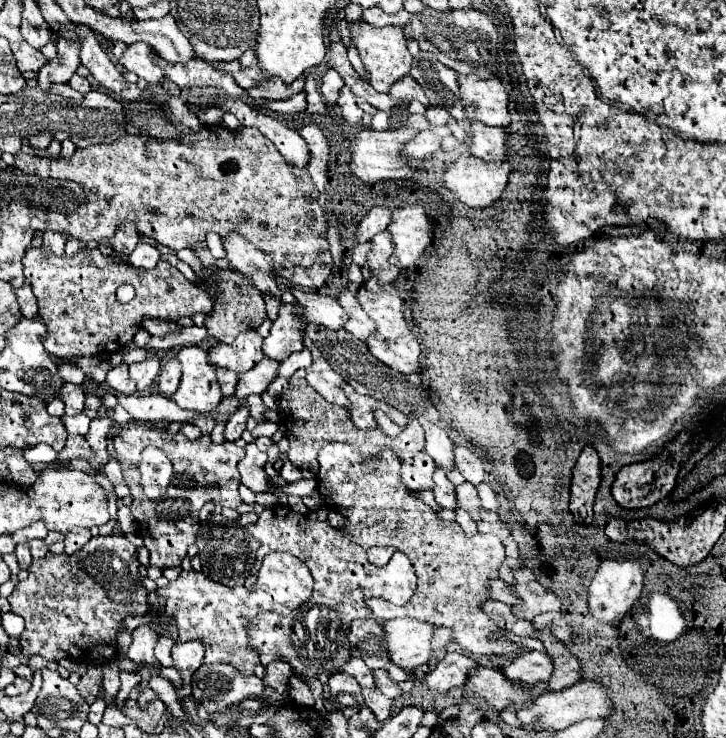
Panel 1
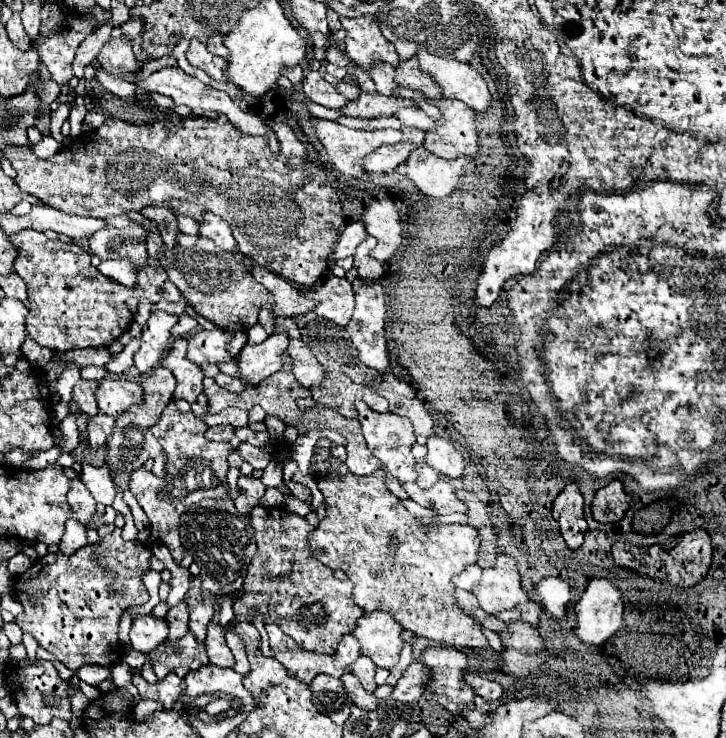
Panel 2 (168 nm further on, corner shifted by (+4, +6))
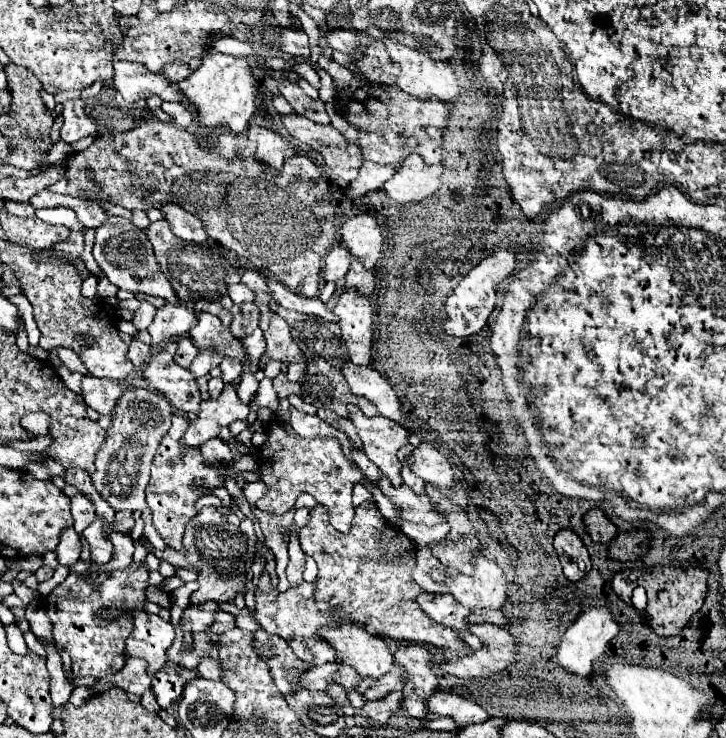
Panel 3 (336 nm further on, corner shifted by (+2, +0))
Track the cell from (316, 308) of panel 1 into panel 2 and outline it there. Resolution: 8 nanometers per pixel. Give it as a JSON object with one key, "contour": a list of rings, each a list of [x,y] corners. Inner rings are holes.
{"contour":[[[253,267],[253,277],[275,297],[275,315],[277,317],[295,317],[305,315],[315,309],[315,303],[303,295],[297,287],[287,283],[283,277],[267,271],[265,267]]]}

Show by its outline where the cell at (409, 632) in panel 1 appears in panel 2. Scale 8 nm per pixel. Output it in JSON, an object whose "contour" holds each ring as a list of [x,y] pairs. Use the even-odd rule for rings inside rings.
{"contour":[[[387,611],[365,613],[353,633],[361,643],[361,653],[367,655],[377,667],[391,669],[399,661],[399,653],[405,643],[401,639],[403,627],[399,627]]]}

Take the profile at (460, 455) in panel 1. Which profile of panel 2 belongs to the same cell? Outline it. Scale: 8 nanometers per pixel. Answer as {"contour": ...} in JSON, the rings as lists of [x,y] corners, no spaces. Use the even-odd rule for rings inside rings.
{"contour":[[[429,437],[427,439],[427,465],[431,465],[435,471],[439,471],[445,477],[461,477],[465,469],[463,455],[455,449],[455,445],[441,437]]]}

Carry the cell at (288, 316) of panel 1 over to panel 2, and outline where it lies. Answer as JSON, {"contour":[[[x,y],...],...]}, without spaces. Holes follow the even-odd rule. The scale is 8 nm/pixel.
{"contour":[[[275,331],[263,343],[247,345],[239,355],[241,379],[257,385],[279,371],[279,367],[283,367],[283,357],[287,355],[287,343],[287,335],[283,335],[283,331]]]}

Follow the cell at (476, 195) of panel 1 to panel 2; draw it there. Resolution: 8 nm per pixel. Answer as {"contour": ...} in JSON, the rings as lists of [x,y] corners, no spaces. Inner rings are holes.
{"contour":[[[419,147],[405,161],[403,173],[425,195],[443,199],[443,197],[447,197],[455,191],[455,187],[459,183],[459,177],[473,163],[475,163],[473,157],[439,159],[439,155],[431,155],[431,151]]]}

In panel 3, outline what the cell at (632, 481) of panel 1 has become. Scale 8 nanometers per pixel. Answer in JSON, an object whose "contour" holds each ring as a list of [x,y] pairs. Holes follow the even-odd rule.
{"contour":[[[591,509],[583,517],[583,527],[595,543],[609,543],[617,533],[615,525],[601,513],[601,509]]]}

